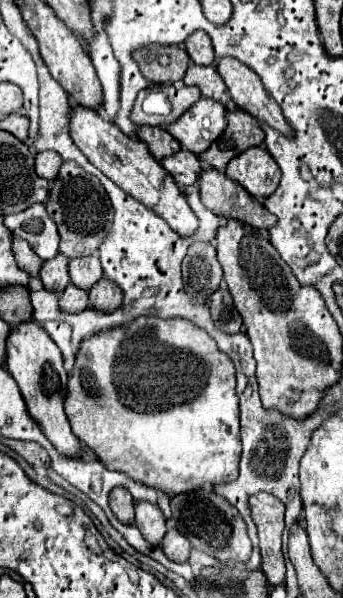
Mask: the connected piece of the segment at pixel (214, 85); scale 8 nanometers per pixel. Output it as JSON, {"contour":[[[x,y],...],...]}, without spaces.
{"contour":[[[191,62],[187,68],[187,74],[183,78],[183,84],[199,88],[201,96],[213,98],[213,100],[219,100],[221,94],[225,92],[225,82],[217,74],[215,66],[197,66]]]}

